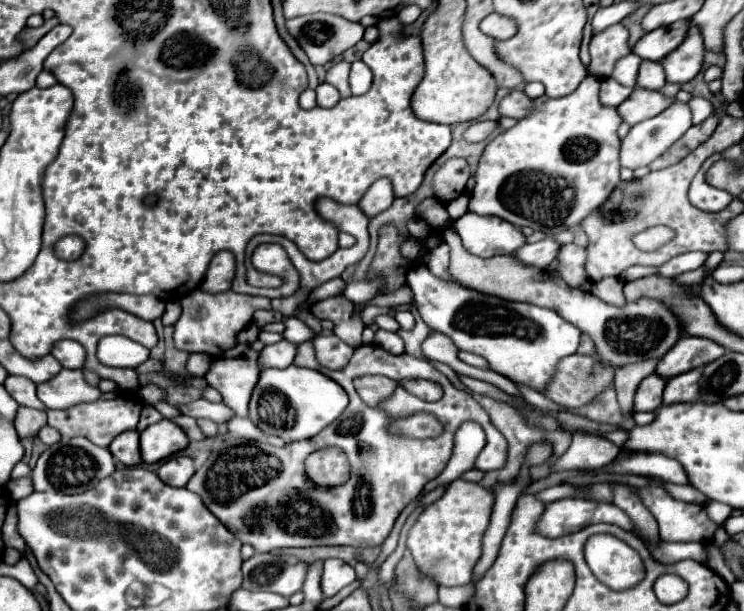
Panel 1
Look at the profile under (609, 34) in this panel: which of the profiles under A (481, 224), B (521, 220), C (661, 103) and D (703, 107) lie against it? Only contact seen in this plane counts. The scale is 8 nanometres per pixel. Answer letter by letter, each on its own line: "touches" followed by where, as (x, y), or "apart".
A: apart
B: touches (594, 76)
C: apart
D: apart

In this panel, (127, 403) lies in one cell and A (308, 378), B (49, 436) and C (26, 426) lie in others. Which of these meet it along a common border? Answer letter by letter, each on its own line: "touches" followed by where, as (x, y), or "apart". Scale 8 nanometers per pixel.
A: apart
B: touches (56, 430)
C: touches (47, 416)

